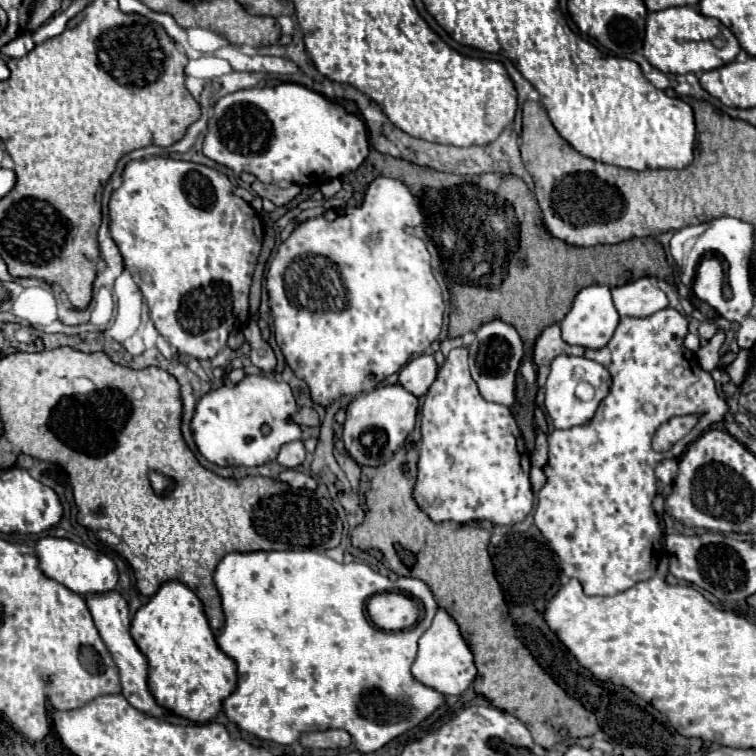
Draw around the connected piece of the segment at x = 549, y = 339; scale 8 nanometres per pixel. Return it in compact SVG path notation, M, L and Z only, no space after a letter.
M553 324L549 328L545 328L533 348L533 362L537 366L537 384L543 386L549 374L549 364L555 356L559 354L573 354L573 356L583 356L585 348L581 346L571 346L567 342L563 342L561 338L561 330L559 324Z

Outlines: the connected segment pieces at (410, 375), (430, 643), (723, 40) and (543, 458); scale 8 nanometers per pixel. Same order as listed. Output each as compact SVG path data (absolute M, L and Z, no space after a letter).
M421 354L399 372L399 382L413 396L423 396L437 378L437 370L439 366L435 358L431 354Z
M439 608L431 628L421 636L419 654L411 672L421 684L431 686L445 696L459 696L475 682L477 668L473 662L473 650L465 636L461 636L461 628L457 628L457 622L449 616L447 608Z
M691 6L665 8L659 12L647 14L647 28L643 40L643 56L661 72L671 74L699 74L707 70L721 68L733 62L739 54L741 46L735 34L723 26L717 18L703 16L699 10Z
M533 422L533 428L535 428L535 434L537 434L537 446L535 446L535 452L533 452L533 464L537 466L545 466L547 462L547 434L539 430L539 426Z

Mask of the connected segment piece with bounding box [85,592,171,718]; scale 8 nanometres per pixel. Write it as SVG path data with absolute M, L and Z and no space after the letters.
M109 592L109 594L95 594L95 596L87 596L85 598L89 612L95 620L95 626L103 638L103 642L107 644L119 672L121 672L121 686L123 686L123 696L127 698L127 702L131 706L135 706L139 712L153 716L153 718L165 718L171 712L167 708L163 708L161 704L157 704L157 700L153 700L153 694L149 692L147 686L147 674L149 674L149 662L145 660L145 654L137 648L135 640L131 638L131 620L129 620L129 608L127 602L117 594L117 592Z

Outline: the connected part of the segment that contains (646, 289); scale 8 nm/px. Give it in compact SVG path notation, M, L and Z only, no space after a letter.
M647 276L625 286L611 288L611 294L621 316L649 316L669 304L657 282Z

